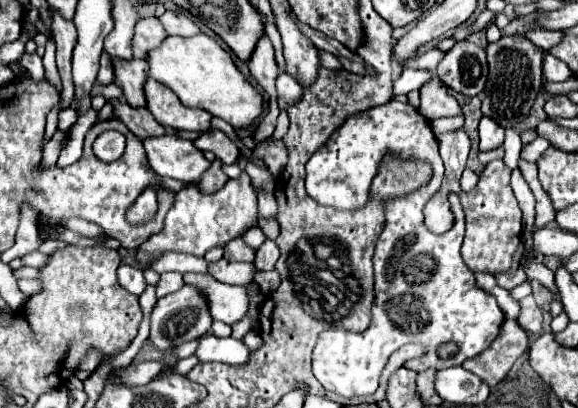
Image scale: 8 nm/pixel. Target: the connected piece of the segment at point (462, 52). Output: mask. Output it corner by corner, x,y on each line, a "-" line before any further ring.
462,40
452,50
448,50
436,72
440,80
454,92
464,96
478,96
484,90
488,78
486,52
474,42

